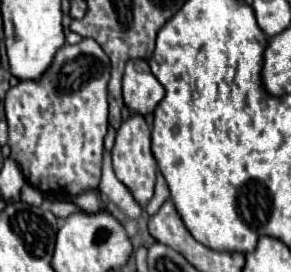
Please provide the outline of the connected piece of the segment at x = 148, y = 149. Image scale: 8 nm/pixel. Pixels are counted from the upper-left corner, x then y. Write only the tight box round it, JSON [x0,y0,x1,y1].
[112,115,156,207]

